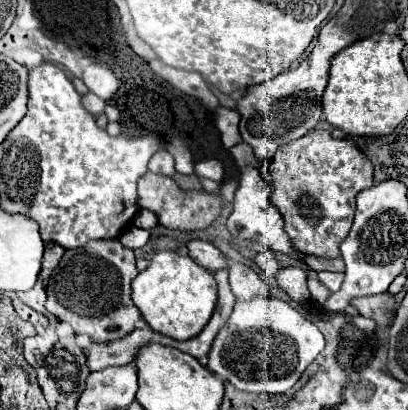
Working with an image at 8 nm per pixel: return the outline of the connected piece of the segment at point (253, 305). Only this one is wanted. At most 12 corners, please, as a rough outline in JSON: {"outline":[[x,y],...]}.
{"outline":[[275,296],[237,300],[207,354],[235,388],[281,394],[325,348]]}

